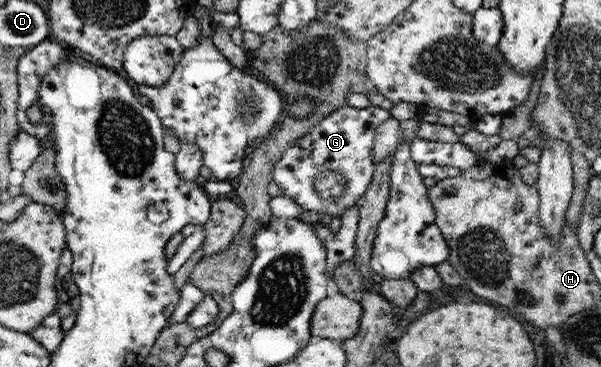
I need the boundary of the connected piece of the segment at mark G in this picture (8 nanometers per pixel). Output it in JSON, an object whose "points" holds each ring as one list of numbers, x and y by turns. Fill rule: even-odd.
{"points":[[350,105,336,109,325,121,313,127,280,156,280,160,272,168,274,183,280,185,280,189,284,189,283,196,293,200,303,211,314,211,318,215,332,215,338,218,344,209,360,204,366,193,375,169,372,145,376,137,376,127,390,116,388,110,374,105,364,109],[326,170,340,172,346,179,346,191,338,200,332,202,322,202,318,193,314,191,316,176]]}

